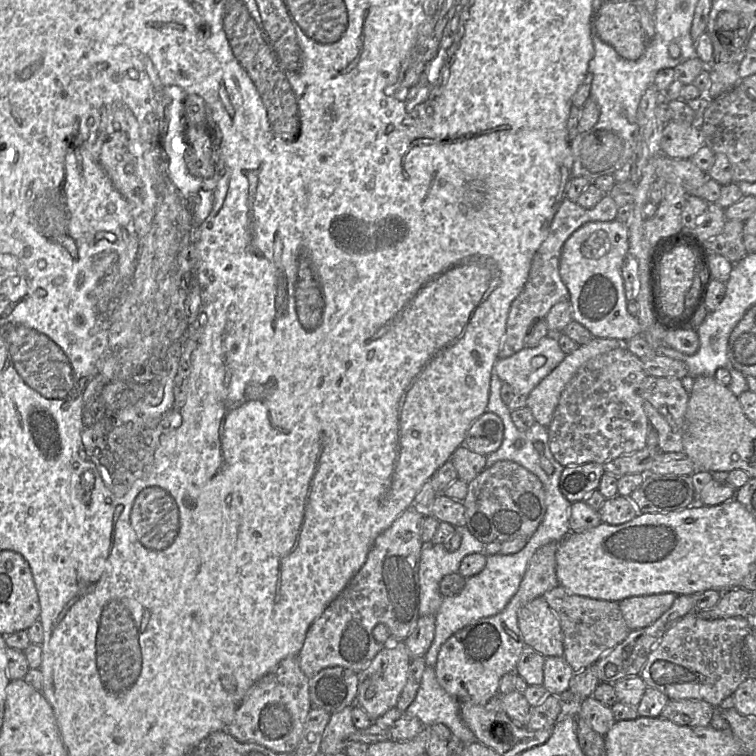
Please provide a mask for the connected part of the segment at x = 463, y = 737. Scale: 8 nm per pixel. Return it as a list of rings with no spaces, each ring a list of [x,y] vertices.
[[[425,667],[416,697],[404,714],[417,718],[423,726],[432,726],[438,723],[447,726],[452,733],[454,743],[467,745],[476,741],[473,732],[461,718],[460,702],[439,685],[432,667]]]

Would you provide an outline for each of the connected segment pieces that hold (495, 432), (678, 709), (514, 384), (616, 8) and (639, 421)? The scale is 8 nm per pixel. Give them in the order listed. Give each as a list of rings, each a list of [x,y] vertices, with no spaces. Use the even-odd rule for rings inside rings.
[[[485,412],[473,422],[461,446],[487,456],[498,450],[503,436],[504,425],[500,417],[492,412]]]
[[[669,700],[661,717],[680,726],[707,727],[715,710],[701,700]]]
[[[547,335],[532,348],[524,347],[517,353],[498,359],[493,367],[503,383],[513,388],[514,394],[528,394],[565,358],[557,335]]]
[[[605,1],[597,13],[598,37],[624,59],[638,60],[645,51],[645,40],[634,2]]]
[[[621,344],[617,349],[587,361],[569,381],[561,393],[558,405],[548,425],[550,451],[563,467],[586,463],[604,464],[621,455],[644,449],[649,429],[649,420],[642,406],[641,384],[647,375],[639,357]]]

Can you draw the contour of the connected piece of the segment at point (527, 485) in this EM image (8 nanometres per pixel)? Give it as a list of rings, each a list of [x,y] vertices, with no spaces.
[[[498,461],[485,468],[468,484],[467,495],[463,501],[466,528],[478,541],[487,545],[491,542],[507,542],[517,538],[530,538],[541,523],[545,511],[545,491],[536,475],[512,461]]]

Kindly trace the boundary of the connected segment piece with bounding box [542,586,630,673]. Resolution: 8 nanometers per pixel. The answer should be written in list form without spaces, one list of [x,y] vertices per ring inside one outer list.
[[[561,586],[545,592],[542,598],[559,618],[563,633],[563,657],[575,673],[595,664],[604,654],[621,643],[630,632],[619,602],[571,594]]]

